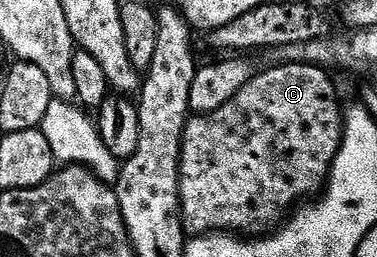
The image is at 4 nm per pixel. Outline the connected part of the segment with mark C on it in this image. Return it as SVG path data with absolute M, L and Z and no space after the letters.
M292 64L277 65L274 69L269 69L266 73L259 74L258 77L257 74L250 76L249 82L230 101L223 103L223 107L219 107L213 113L190 116L186 120L185 134L181 137L181 181L179 188L181 199L179 212L186 234L208 235L214 231L228 231L233 235L253 235L256 234L253 233L256 229L265 229L261 231L272 230L286 216L285 208L288 205L294 204L293 206L296 206L306 199L312 198L328 182L329 168L333 166L333 160L341 146L343 105L337 102L337 89L333 86L332 79L329 78L332 76L322 69L320 65Z

